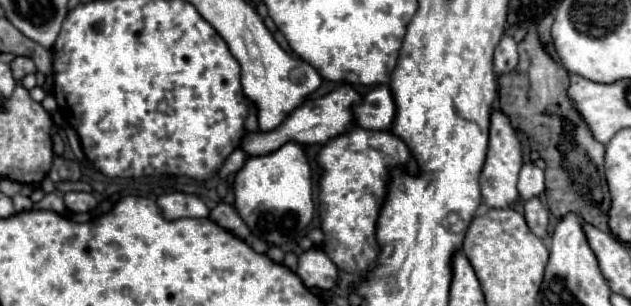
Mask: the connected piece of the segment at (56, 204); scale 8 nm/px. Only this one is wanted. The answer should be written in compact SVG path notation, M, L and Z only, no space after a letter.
M54 191L50 195L46 195L40 203L34 205L34 209L48 209L48 211L56 211L56 213L66 213L66 207L64 207L64 201L62 201L62 193L60 191Z

